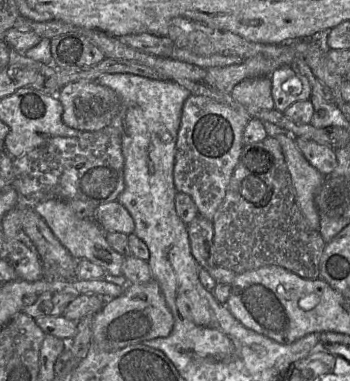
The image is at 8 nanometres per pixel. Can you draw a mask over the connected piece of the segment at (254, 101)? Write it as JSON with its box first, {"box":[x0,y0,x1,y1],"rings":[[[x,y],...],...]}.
{"box":[232,76,274,109],"rings":[[[269,76],[248,78],[239,82],[232,90],[234,99],[246,106],[260,109],[274,109],[274,100],[271,93],[272,81]]]}

